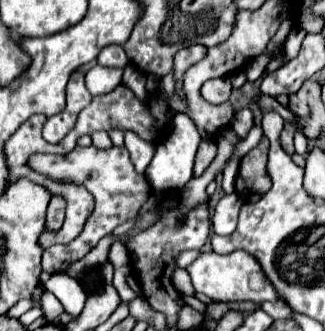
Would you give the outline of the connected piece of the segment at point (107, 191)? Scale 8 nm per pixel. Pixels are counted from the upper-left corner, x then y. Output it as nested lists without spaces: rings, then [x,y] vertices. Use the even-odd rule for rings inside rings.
[[[75,148],[67,156],[55,156],[55,154],[37,154],[31,160],[31,166],[37,172],[43,172],[47,176],[55,176],[61,180],[73,180],[77,184],[83,184],[93,196],[95,196],[95,210],[89,218],[89,224],[83,228],[81,236],[77,236],[69,244],[57,244],[43,252],[42,270],[49,274],[57,274],[67,270],[73,262],[81,260],[103,236],[111,234],[117,226],[125,224],[127,220],[135,218],[141,210],[141,206],[149,200],[151,186],[143,174],[137,174],[127,148],[111,148],[111,150],[99,150],[99,148]]]

